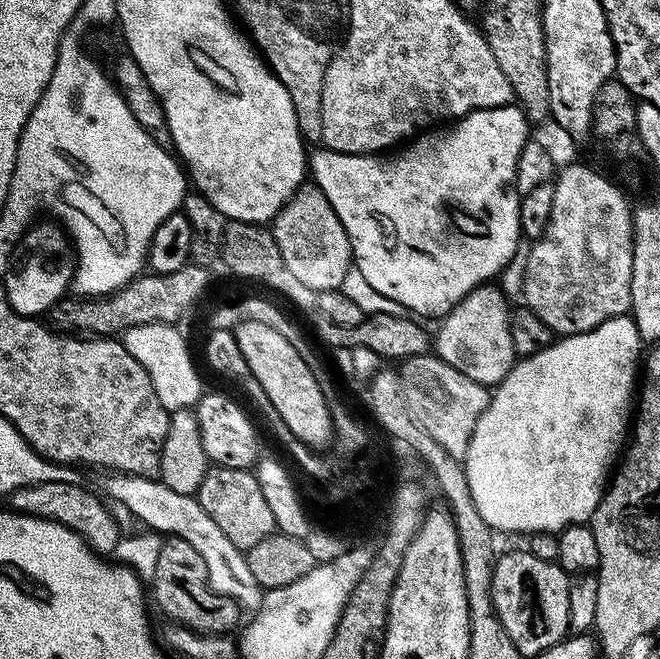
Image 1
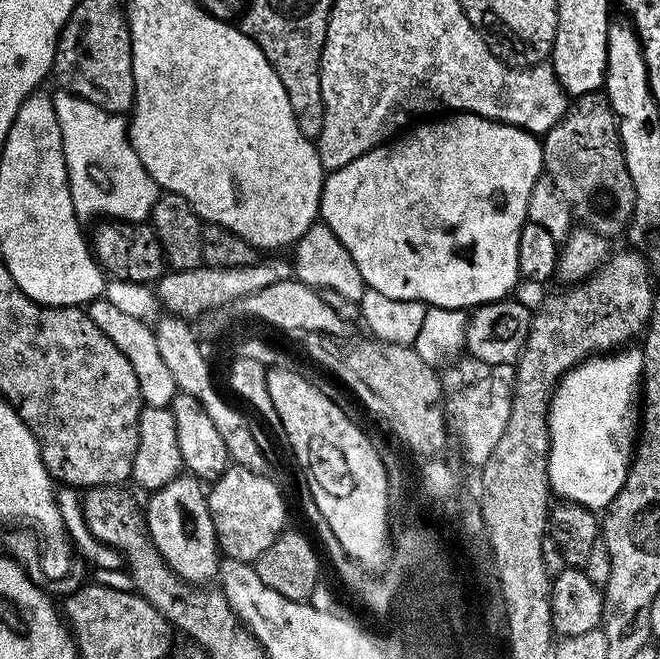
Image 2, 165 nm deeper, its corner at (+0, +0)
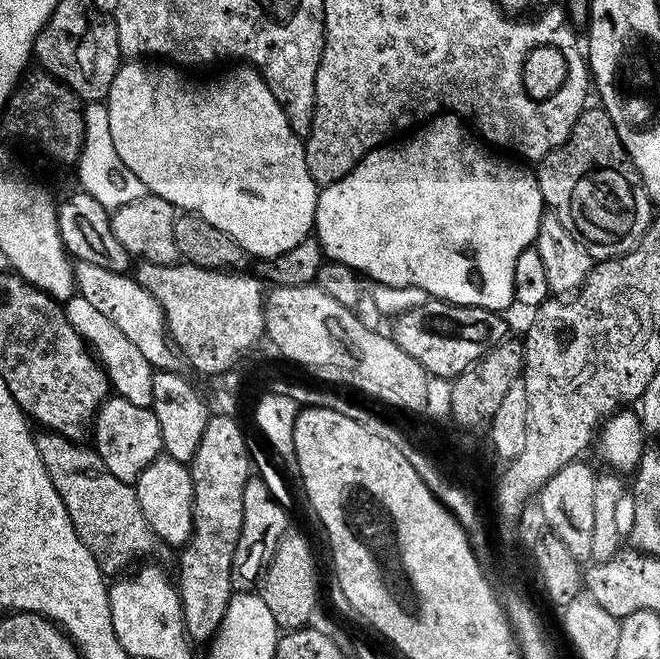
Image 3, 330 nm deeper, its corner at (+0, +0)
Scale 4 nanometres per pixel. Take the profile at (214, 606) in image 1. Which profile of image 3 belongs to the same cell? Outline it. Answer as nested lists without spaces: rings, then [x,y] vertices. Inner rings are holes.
[[[161,454],[138,474],[134,487],[138,494],[138,506],[142,506],[142,515],[145,516],[146,522],[152,527],[157,538],[168,546],[187,544],[188,537],[192,535],[192,503],[194,502],[189,465]]]

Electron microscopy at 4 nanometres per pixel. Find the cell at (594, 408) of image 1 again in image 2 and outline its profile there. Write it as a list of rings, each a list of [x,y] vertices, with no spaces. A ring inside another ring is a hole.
[[[624,346],[611,354],[597,354],[577,364],[576,367],[564,373],[560,383],[556,385],[556,391],[552,394],[552,400],[548,404],[548,486],[553,493],[556,492],[561,501],[570,504],[581,504],[583,508],[593,510],[607,509],[608,503],[622,490],[622,482],[626,482],[628,466],[632,463],[634,441],[638,436],[638,397],[642,392],[642,377],[644,375],[644,354],[639,347]]]

